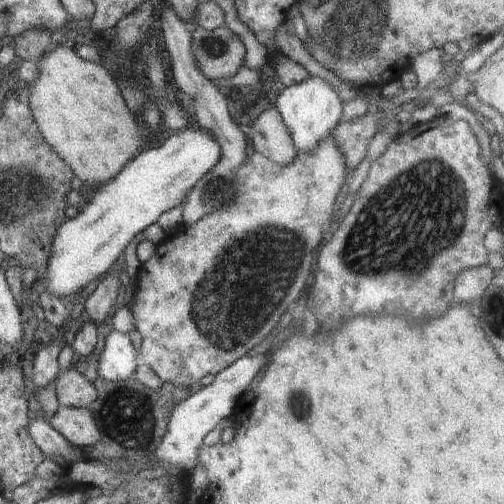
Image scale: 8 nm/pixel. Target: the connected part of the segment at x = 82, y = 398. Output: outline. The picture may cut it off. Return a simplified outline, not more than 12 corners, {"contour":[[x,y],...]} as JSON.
{"contour":[[72,367],[60,374],[60,406],[88,408],[97,392]]}

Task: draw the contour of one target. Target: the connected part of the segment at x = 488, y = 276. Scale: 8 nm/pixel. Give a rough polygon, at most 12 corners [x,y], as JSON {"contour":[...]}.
{"contour":[[488,264],[468,268],[455,280],[457,302],[472,306],[490,286]]}

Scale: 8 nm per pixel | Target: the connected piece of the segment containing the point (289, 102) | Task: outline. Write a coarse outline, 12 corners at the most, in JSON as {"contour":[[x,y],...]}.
{"contour":[[310,75],[281,89],[276,108],[297,152],[338,126],[342,98]]}

